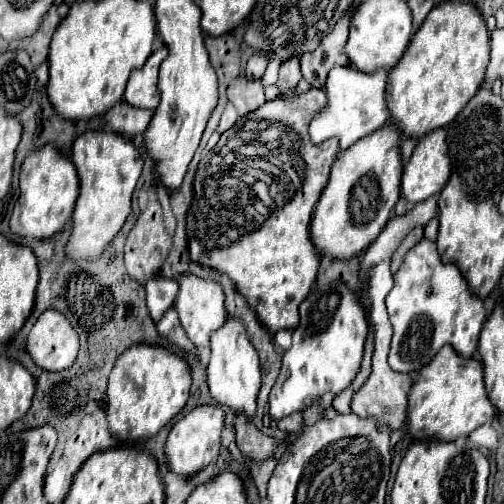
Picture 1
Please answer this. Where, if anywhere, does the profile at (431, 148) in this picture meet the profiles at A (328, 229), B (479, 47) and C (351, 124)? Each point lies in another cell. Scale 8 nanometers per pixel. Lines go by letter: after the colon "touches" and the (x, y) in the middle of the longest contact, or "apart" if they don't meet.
A: touches (400, 179)
B: touches (431, 130)
C: apart

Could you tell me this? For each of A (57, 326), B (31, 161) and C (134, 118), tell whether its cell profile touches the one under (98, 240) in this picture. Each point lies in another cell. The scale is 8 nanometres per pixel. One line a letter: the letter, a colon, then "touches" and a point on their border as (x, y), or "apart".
A: apart
B: touches (78, 187)
C: touches (118, 134)

